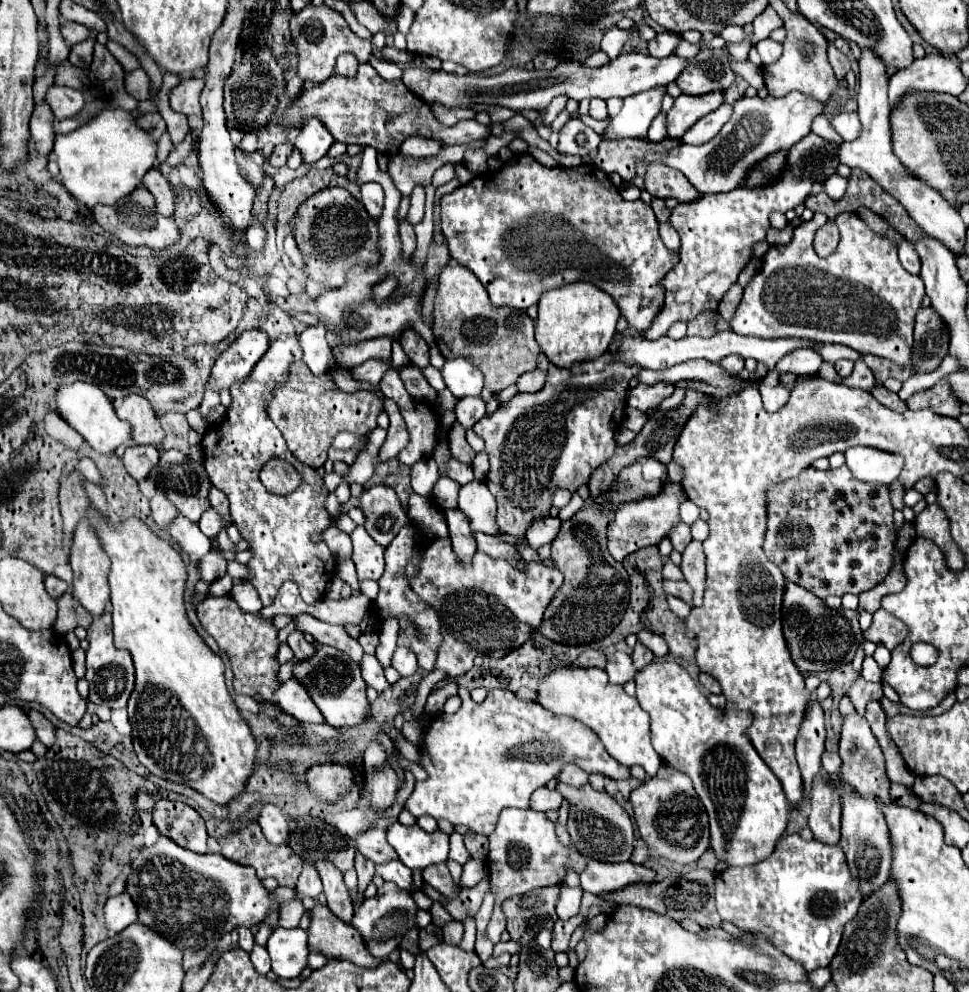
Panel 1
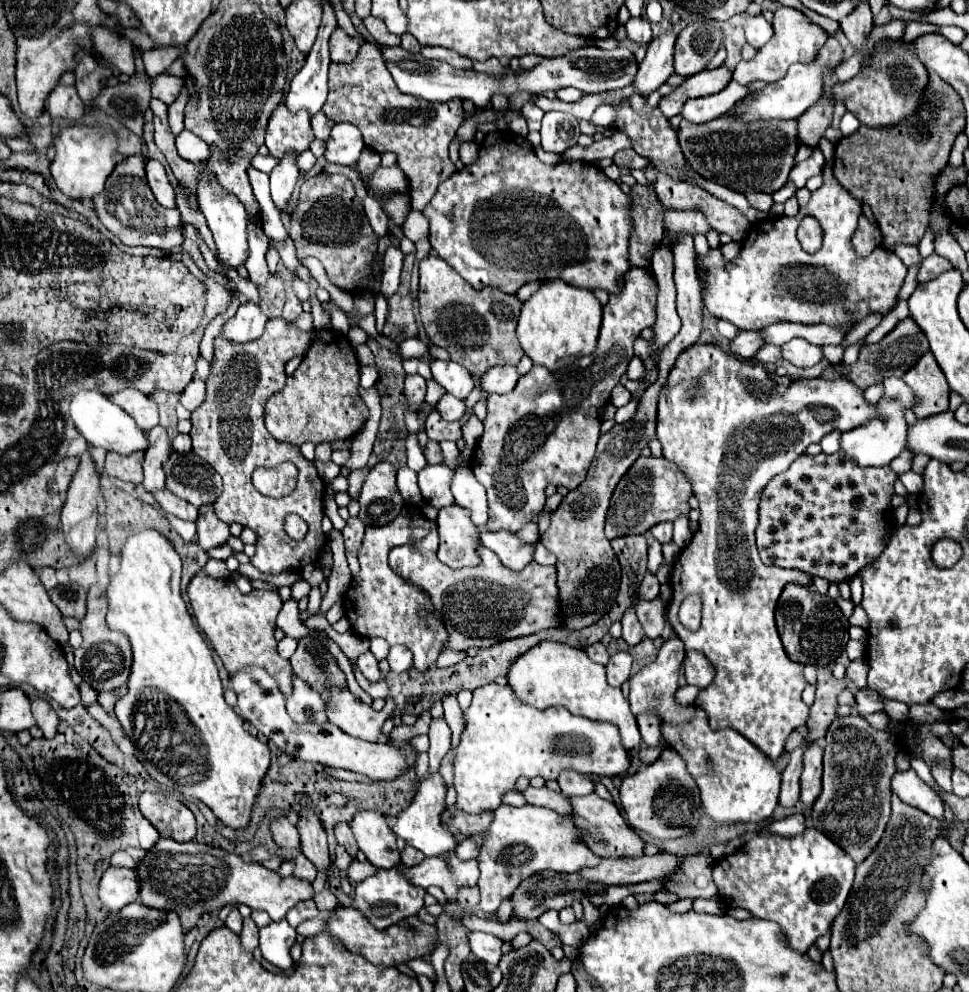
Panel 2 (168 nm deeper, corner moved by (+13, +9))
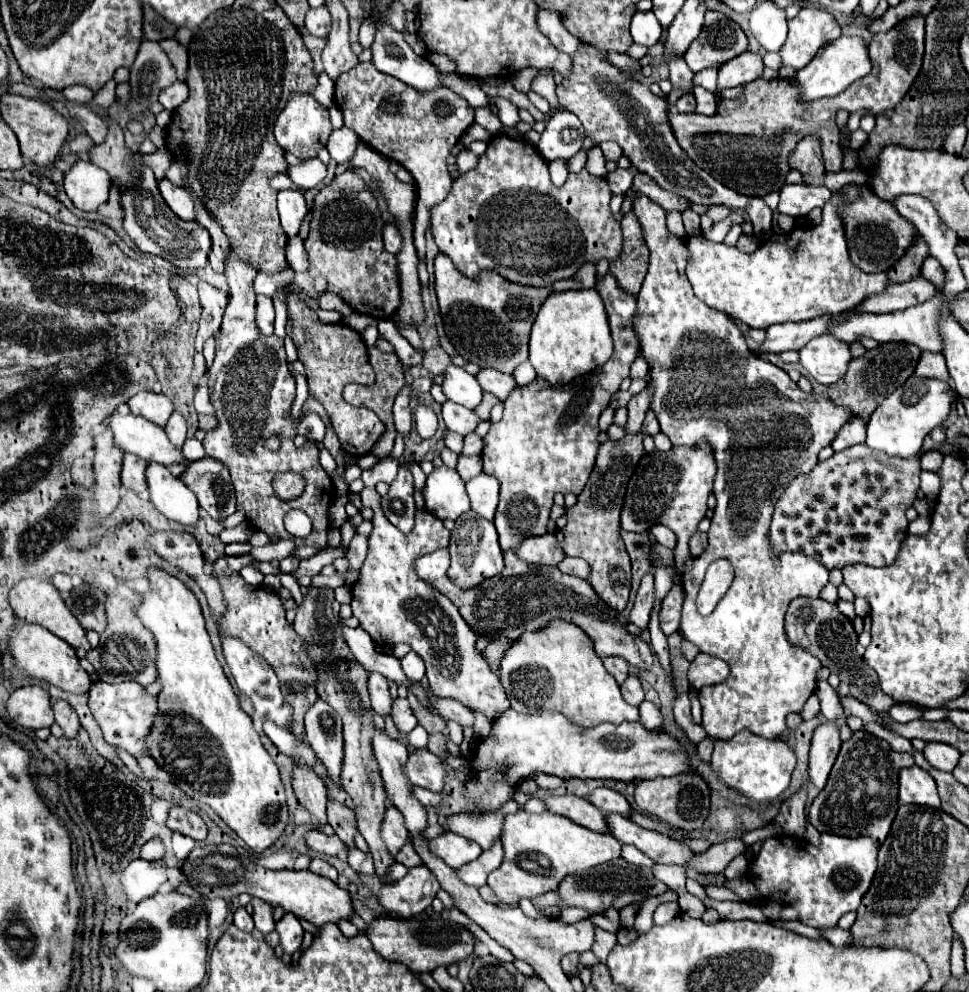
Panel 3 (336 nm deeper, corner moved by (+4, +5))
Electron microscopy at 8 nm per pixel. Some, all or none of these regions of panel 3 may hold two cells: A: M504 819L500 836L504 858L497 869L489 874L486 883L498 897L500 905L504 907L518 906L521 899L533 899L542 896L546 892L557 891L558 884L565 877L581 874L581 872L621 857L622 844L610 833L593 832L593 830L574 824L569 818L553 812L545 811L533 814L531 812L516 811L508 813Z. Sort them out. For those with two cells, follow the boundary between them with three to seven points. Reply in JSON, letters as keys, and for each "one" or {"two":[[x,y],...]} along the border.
{"A":"one"}

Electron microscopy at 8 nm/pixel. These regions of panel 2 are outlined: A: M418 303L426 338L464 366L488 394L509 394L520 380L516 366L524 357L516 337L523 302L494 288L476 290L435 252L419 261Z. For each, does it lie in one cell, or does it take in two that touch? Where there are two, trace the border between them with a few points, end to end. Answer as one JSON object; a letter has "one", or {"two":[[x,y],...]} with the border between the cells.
{"A":{"two":[[515,366],[510,364],[493,365],[477,380]]}}

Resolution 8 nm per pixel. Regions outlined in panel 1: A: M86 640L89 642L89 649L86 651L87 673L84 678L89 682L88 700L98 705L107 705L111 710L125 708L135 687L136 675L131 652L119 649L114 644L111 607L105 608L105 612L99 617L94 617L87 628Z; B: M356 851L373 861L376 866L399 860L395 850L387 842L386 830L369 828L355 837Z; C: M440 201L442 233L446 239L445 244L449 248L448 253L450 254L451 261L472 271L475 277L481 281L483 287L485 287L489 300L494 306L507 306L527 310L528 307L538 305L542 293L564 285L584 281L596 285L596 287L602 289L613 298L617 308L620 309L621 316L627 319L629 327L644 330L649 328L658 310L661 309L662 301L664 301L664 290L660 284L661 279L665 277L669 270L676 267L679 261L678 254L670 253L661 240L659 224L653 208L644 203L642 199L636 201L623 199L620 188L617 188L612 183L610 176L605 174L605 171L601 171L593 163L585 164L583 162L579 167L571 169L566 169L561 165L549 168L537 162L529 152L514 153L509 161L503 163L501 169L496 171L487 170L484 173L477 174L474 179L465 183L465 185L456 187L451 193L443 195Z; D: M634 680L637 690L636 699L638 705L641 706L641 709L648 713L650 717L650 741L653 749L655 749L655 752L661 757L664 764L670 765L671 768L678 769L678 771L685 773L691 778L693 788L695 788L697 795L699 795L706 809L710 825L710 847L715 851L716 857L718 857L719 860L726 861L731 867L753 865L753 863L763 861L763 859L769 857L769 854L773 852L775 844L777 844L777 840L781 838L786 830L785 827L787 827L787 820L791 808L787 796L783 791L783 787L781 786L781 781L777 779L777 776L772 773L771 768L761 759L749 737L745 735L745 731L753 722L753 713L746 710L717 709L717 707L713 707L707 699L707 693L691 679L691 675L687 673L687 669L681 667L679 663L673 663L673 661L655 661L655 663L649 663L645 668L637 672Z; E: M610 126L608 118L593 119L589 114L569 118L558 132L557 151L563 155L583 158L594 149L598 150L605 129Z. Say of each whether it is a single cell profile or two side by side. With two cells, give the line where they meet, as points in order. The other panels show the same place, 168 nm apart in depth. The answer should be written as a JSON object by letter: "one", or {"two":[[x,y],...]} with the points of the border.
{"A":"one","B":"one","C":"one","D":"one","E":{"two":[[578,118],[596,132],[602,134]]}}

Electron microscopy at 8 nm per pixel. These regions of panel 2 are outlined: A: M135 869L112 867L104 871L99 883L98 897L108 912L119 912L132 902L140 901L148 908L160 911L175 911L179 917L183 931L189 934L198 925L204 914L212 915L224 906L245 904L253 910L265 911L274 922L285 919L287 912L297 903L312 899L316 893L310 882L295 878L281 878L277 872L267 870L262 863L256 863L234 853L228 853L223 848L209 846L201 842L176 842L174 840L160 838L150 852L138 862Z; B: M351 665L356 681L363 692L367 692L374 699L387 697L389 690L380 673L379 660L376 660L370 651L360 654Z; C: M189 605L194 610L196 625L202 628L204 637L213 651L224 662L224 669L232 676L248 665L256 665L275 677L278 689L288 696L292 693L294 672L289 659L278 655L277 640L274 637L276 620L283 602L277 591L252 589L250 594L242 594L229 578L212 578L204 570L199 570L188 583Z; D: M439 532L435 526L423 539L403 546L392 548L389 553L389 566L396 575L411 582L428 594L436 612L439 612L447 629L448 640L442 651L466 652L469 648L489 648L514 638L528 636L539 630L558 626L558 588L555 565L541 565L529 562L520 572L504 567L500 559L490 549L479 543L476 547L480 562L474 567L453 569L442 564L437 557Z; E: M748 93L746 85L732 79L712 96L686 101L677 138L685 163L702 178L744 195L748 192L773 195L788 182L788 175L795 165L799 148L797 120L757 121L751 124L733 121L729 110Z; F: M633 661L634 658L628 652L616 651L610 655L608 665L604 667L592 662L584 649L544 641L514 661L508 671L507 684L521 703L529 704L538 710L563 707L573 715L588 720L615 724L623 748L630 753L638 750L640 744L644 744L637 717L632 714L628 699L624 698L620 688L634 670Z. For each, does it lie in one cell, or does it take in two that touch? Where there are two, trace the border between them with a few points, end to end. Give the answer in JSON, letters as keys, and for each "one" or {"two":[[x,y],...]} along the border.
{"A":{"two":[[135,869],[138,885],[139,900]]},"B":{"two":[[354,662],[369,681],[375,682],[382,679]]},"C":"one","D":"one","E":{"two":[[728,114],[723,113],[703,123],[693,123],[683,119]]},"F":{"two":[[605,666],[606,680],[612,686],[619,687]]}}

